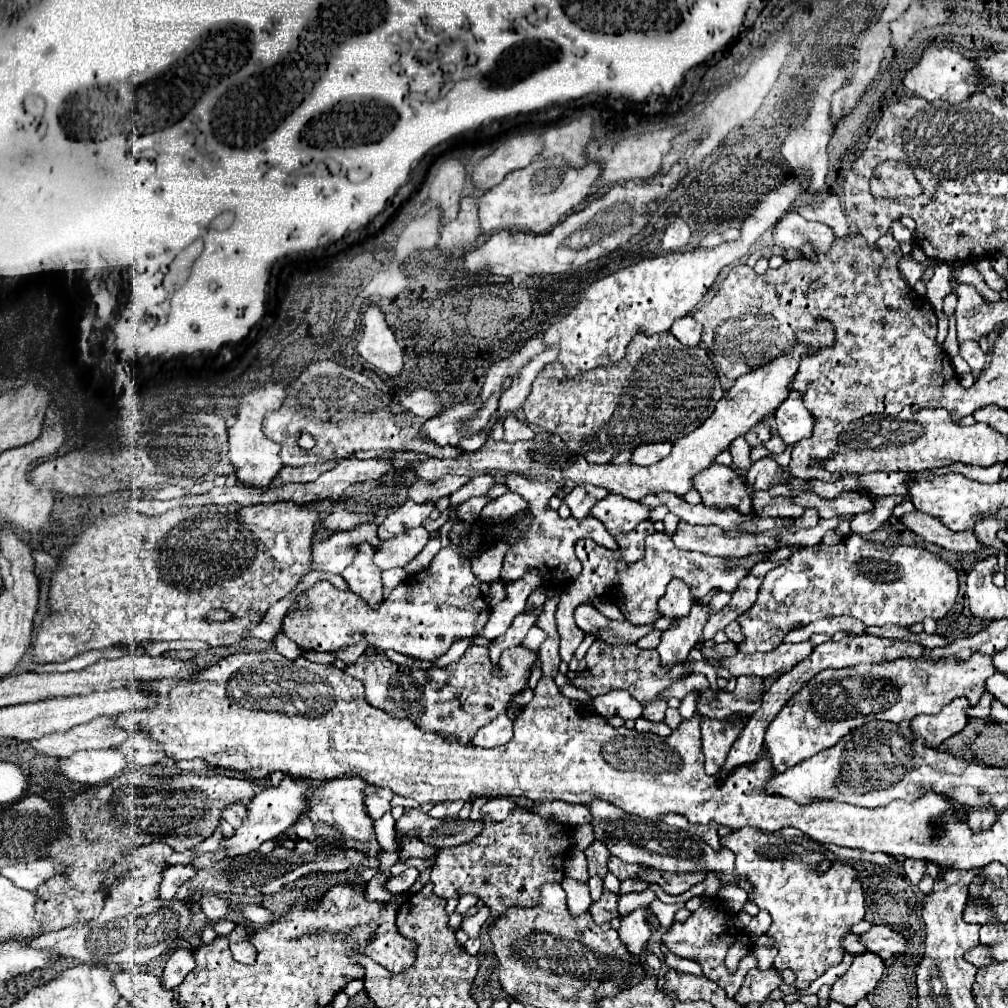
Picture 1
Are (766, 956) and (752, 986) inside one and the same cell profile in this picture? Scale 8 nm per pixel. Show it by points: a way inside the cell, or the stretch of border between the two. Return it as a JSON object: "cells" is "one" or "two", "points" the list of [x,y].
{"cells":"two","points":[[757,967],[760,968],[760,970],[767,970],[768,968],[771,968],[773,965]]}

